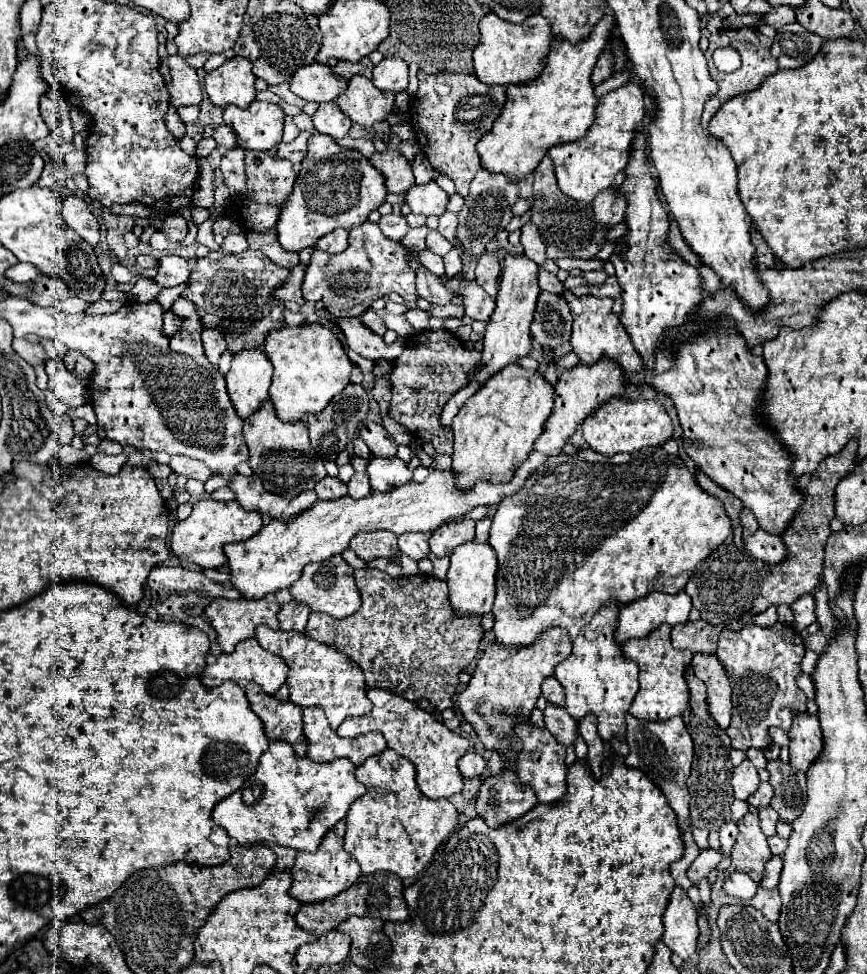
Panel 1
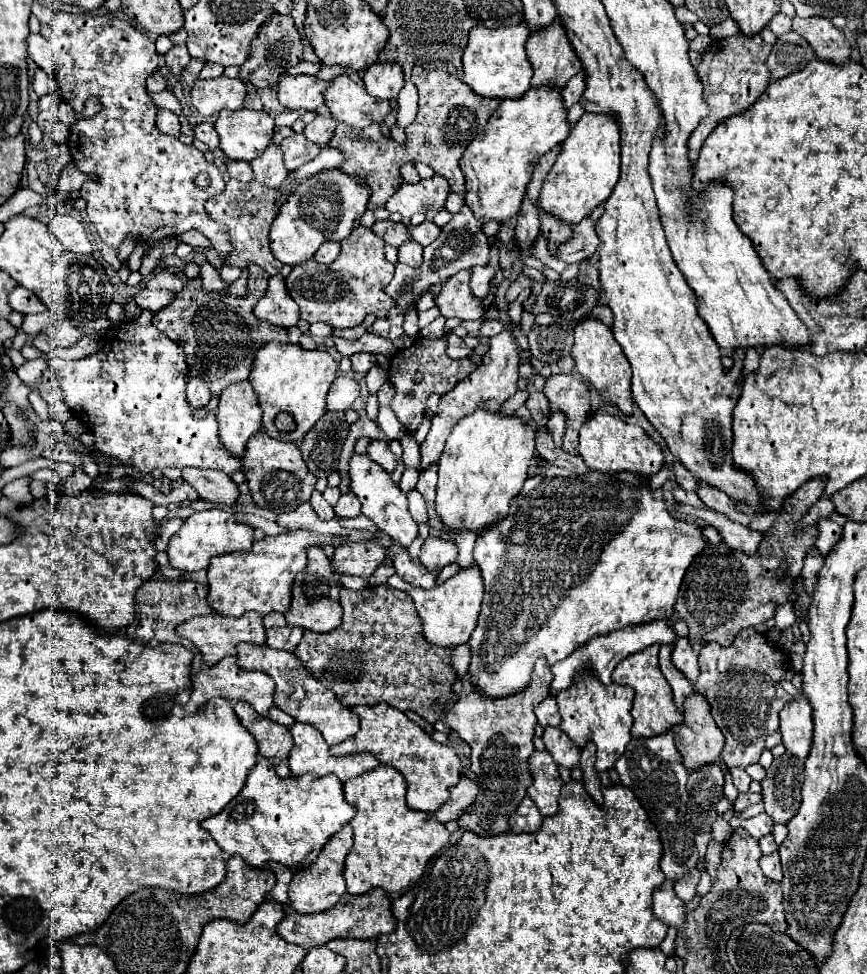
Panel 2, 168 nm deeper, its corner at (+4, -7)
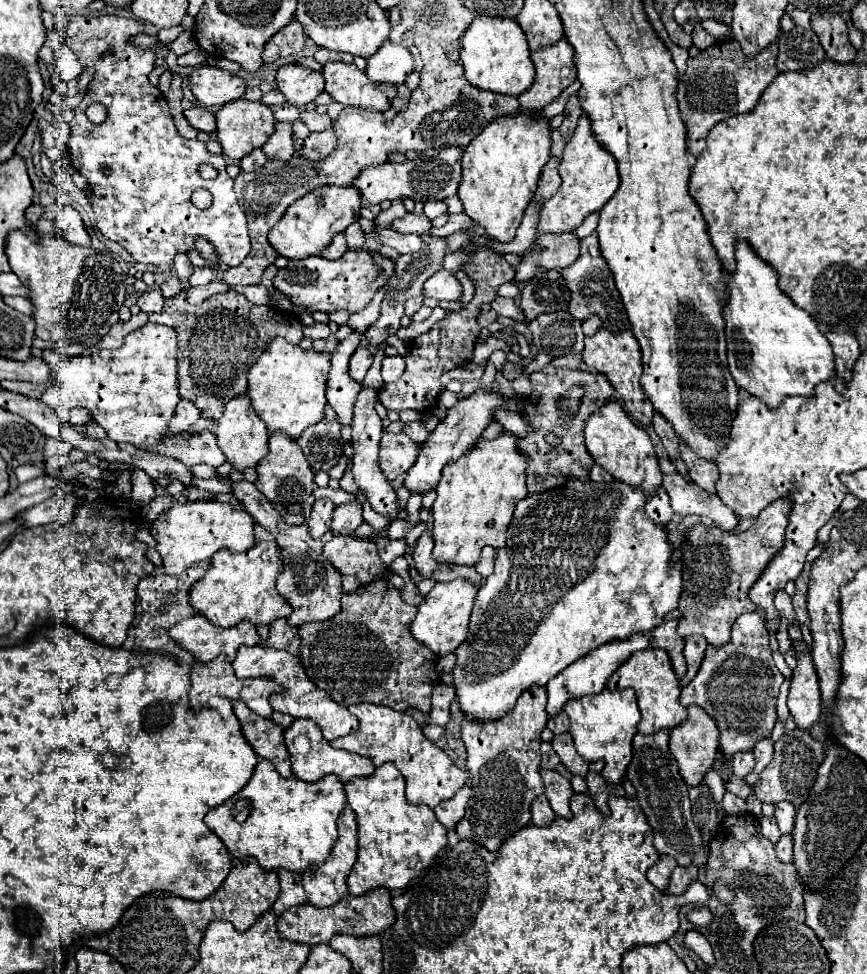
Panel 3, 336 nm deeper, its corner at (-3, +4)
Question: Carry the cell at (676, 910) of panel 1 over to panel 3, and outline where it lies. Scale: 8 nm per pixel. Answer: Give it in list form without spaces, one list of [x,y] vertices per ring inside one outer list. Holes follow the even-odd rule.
[[[660,856],[660,862],[656,866],[652,866],[646,876],[658,890],[664,890],[664,888],[668,888],[668,880],[676,866],[678,864],[676,864],[676,860],[672,860],[672,856]]]

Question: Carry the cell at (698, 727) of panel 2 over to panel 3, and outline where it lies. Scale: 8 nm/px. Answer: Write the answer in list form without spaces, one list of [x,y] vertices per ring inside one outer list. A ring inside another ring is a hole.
[[[696,704],[688,708],[688,718],[670,730],[670,750],[676,756],[678,770],[688,786],[698,786],[704,774],[712,768],[714,756],[718,752],[718,738],[720,732],[716,728],[716,720],[708,718],[704,708],[696,708]]]

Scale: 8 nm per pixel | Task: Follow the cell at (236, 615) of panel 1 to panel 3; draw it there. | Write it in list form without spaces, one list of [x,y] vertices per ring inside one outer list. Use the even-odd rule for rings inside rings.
[[[194,614],[194,616],[186,618],[186,620],[176,622],[176,624],[170,628],[170,636],[172,636],[182,648],[186,648],[188,652],[192,652],[198,662],[210,662],[210,660],[214,660],[214,658],[220,656],[220,654],[226,654],[228,660],[234,660],[238,646],[242,646],[242,644],[246,644],[246,646],[256,646],[256,644],[260,642],[260,634],[258,634],[256,626],[254,626],[254,624],[248,624],[248,620],[244,620],[244,624],[232,626],[232,628],[216,628],[216,624],[212,624],[206,616],[200,616],[200,614]]]

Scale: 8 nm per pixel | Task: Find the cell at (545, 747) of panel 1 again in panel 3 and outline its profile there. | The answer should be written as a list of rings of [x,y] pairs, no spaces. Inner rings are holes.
[[[540,768],[540,774],[542,774],[542,780],[544,780],[544,794],[550,800],[550,806],[556,812],[556,816],[562,816],[562,818],[572,816],[570,798],[574,794],[574,790],[570,786],[570,780],[564,778],[556,770]]]

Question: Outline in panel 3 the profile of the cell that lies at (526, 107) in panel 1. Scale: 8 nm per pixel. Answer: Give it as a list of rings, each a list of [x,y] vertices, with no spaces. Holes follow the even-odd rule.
[[[516,112],[516,116],[498,116],[492,120],[464,150],[462,156],[462,182],[458,196],[464,204],[464,212],[482,228],[488,236],[510,242],[522,220],[522,214],[536,192],[542,166],[550,158],[552,130],[550,120],[536,118],[536,112]]]

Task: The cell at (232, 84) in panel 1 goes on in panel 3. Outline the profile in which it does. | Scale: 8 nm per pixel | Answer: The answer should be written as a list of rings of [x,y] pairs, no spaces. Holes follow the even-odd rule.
[[[202,66],[192,70],[190,90],[198,100],[198,104],[212,108],[242,98],[246,92],[246,82],[236,74],[230,74],[228,70]]]

